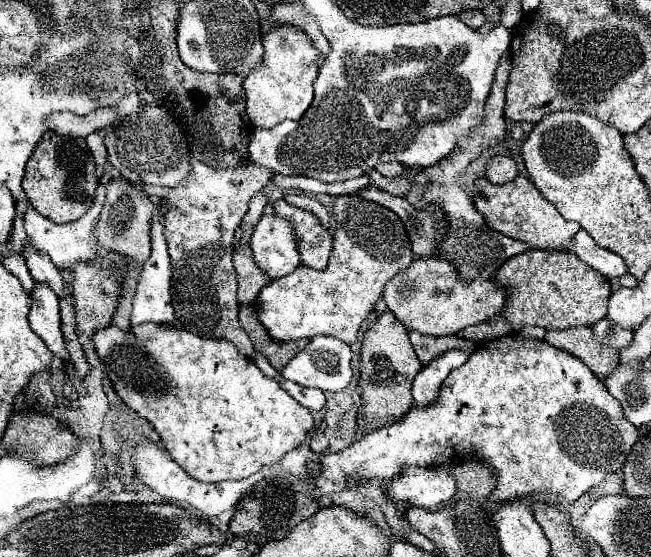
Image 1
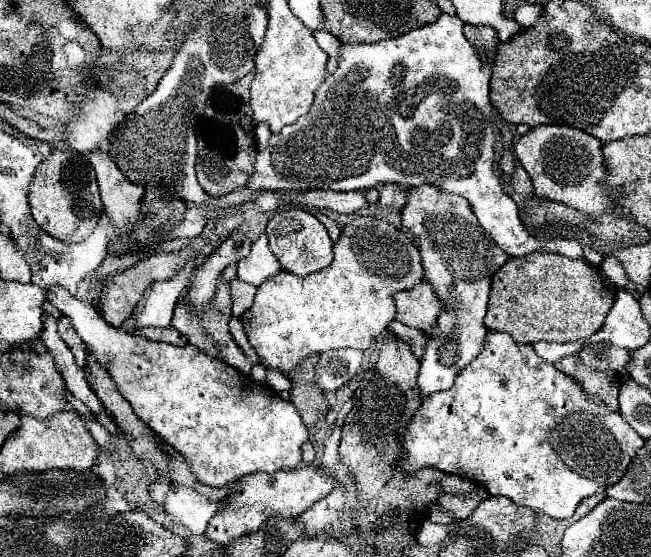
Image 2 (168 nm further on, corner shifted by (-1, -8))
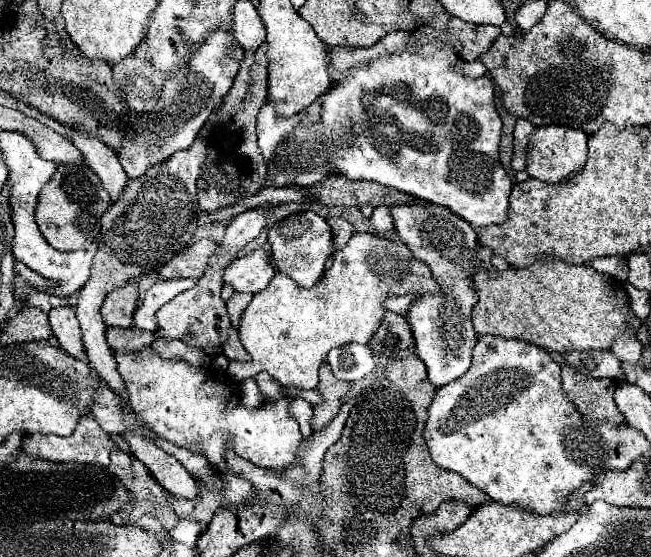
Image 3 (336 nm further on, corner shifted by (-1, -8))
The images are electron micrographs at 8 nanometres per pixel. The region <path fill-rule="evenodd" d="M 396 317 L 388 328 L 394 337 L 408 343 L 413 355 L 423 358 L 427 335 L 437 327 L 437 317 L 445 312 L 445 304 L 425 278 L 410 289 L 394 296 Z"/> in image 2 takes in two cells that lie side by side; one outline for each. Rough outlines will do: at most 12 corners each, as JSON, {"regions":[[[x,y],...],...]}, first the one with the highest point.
{"regions":[[[425,278],[394,296],[396,321],[426,335],[445,304]],[[396,320],[388,328],[408,343],[418,360],[423,358],[426,333]]]}

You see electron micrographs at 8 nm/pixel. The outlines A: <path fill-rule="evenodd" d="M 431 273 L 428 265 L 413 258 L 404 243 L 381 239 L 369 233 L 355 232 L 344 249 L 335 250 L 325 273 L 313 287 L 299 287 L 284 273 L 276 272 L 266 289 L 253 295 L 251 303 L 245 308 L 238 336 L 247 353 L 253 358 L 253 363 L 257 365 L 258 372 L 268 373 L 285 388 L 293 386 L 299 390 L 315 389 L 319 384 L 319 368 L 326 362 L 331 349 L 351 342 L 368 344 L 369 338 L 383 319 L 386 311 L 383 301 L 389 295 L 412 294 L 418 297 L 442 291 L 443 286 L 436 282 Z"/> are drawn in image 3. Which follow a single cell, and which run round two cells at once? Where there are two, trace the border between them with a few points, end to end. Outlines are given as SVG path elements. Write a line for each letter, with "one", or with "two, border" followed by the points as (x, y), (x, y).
A: one

